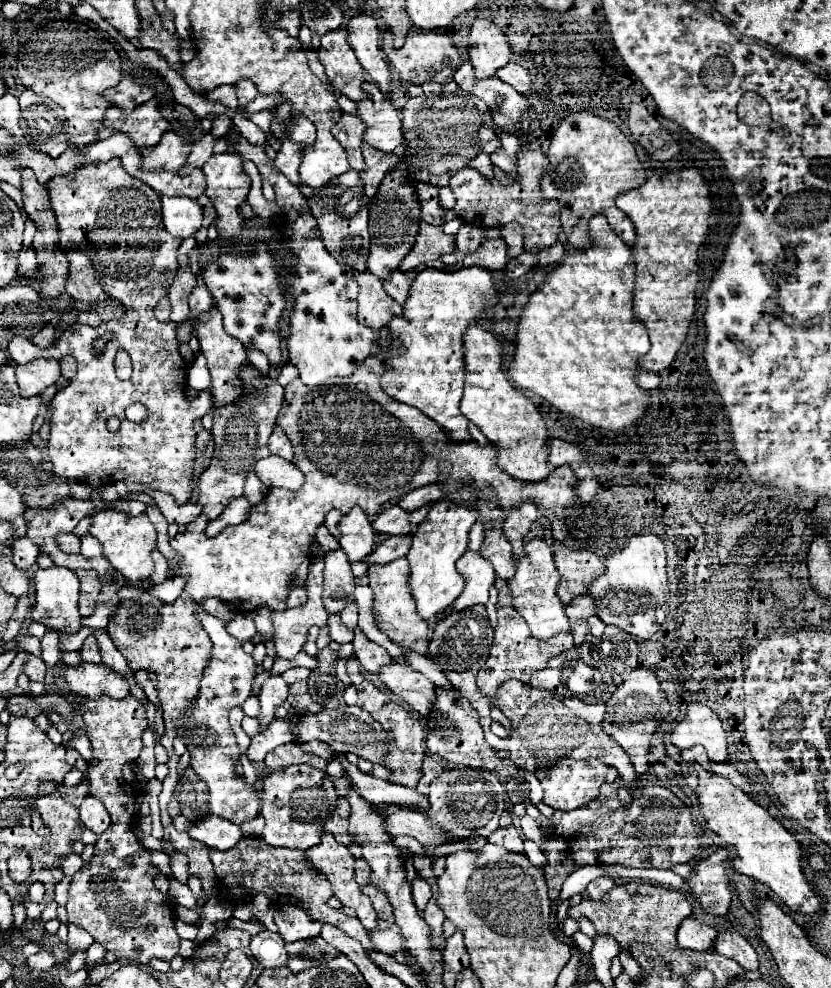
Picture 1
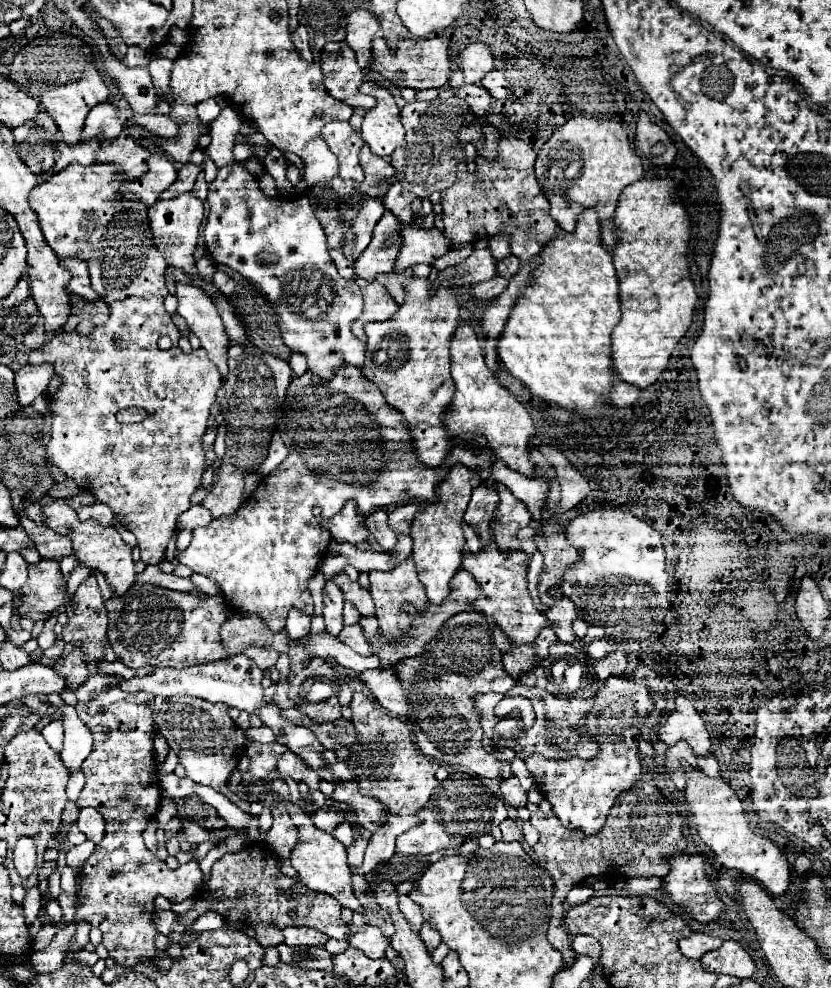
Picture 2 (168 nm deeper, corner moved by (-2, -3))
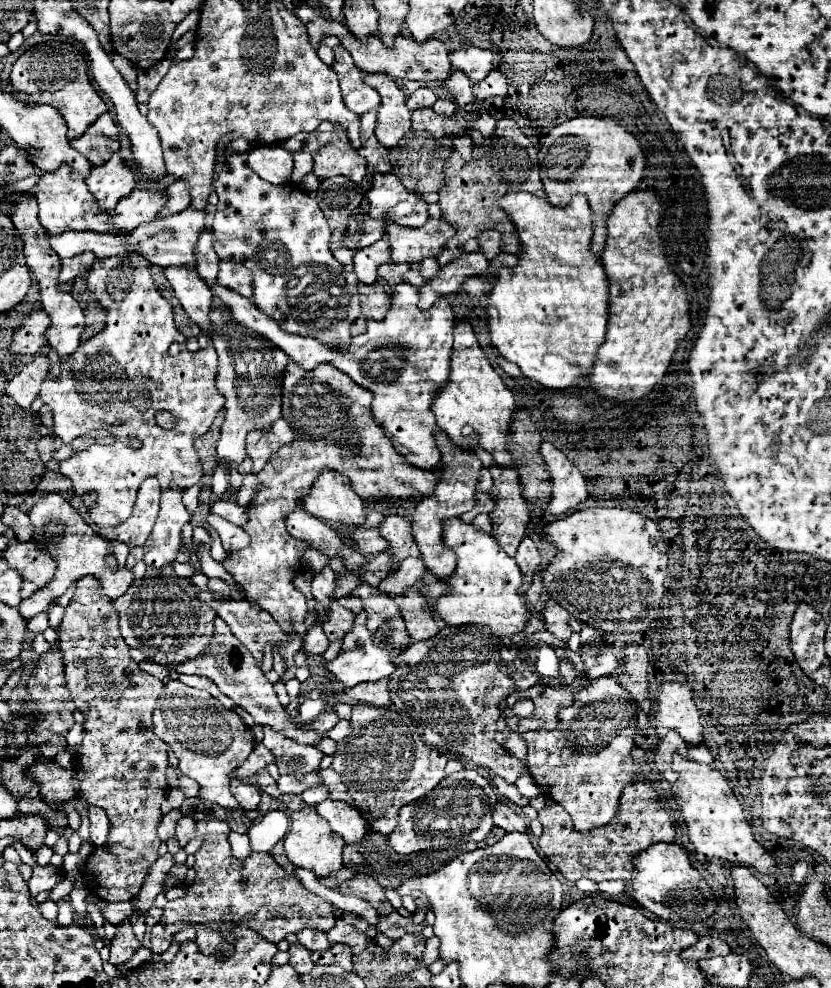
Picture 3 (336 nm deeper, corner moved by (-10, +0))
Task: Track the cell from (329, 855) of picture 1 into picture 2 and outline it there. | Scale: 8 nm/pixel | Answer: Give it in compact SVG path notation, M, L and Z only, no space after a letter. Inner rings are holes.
M272 776L270 782L272 782L274 792L286 805L294 825L298 828L298 844L296 844L294 850L292 850L290 862L292 862L292 866L296 868L296 872L300 874L302 884L304 884L306 888L310 888L310 890L330 894L330 896L334 896L344 908L350 908L352 912L360 912L360 914L362 914L362 906L358 904L358 900L356 900L356 896L354 896L354 892L352 892L350 868L348 868L348 862L346 862L346 848L342 846L342 842L336 840L332 834L328 834L328 832L324 832L324 830L320 830L320 828L316 828L314 824L308 822L308 815L302 812L298 806L292 804L287 797L289 789L282 778Z

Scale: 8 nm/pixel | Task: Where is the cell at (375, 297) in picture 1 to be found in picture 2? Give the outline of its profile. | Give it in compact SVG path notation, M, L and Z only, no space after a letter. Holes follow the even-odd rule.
M356 278L356 284L360 286L362 296L364 296L364 310L360 318L352 324L352 330L358 340L366 342L364 324L388 320L394 316L394 312L398 312L400 306L392 300L392 296L386 292L386 288L380 282L366 282L362 278Z

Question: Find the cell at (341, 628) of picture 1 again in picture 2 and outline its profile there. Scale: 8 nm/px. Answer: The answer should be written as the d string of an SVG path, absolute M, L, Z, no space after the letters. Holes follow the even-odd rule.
M332 582L326 584L323 617L326 623L326 631L330 635L337 637L344 627L342 617L344 598L342 598L342 592L334 590L334 588L338 588L338 586L332 584Z

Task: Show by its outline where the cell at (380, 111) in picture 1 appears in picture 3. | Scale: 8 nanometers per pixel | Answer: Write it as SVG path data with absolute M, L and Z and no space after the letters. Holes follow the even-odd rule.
M372 73L364 77L366 85L380 93L381 103L378 107L378 125L376 137L382 145L394 147L410 131L410 111L406 107L406 95L396 85L392 77L382 73Z

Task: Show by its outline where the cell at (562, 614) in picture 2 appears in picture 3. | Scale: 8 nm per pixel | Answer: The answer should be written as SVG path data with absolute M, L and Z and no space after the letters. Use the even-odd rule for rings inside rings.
M548 601L546 607L544 607L544 611L542 611L542 615L544 615L546 629L548 629L554 637L558 637L558 639L562 639L562 641L570 639L570 635L572 635L572 629L568 627L570 613L568 613L564 607L560 607L556 601Z

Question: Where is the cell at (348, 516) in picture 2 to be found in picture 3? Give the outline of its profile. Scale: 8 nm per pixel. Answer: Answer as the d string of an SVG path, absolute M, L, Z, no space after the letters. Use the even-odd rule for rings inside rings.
M324 469L320 477L310 487L310 493L302 497L302 507L326 523L362 525L364 521L364 501L348 485L346 477Z

